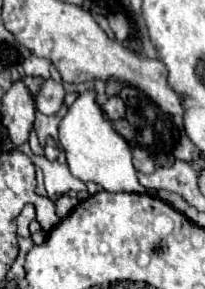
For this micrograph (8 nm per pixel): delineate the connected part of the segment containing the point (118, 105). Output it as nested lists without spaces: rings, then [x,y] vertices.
[[[100,79],[96,81],[96,93],[98,93],[98,105],[104,109],[104,115],[106,115],[110,121],[124,117],[124,113],[126,113],[124,101],[122,101],[120,97],[108,97],[108,95],[104,93],[104,82],[100,81]]]

